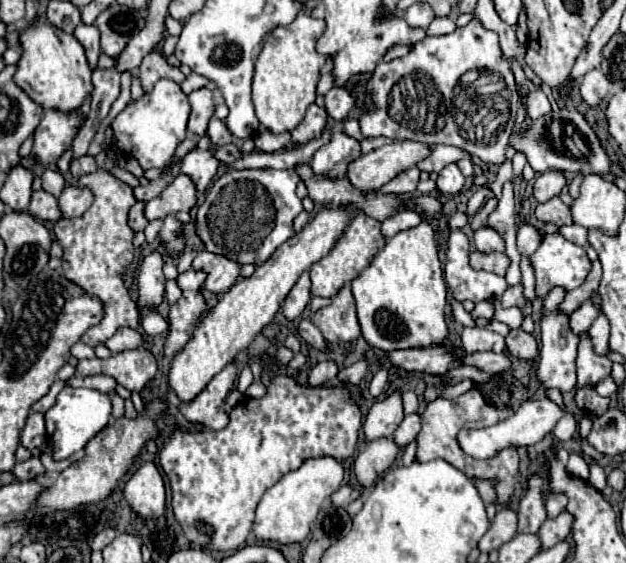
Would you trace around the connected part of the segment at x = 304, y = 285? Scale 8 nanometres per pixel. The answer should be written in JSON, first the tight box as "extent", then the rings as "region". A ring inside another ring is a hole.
{"extent":[282,271,310,319],"region":[[[304,271],[300,275],[300,279],[296,281],[296,285],[292,287],[292,291],[288,293],[288,297],[284,299],[284,303],[282,303],[284,315],[288,319],[300,317],[300,313],[306,309],[308,301],[310,301],[310,275],[308,275],[308,271]]]}

